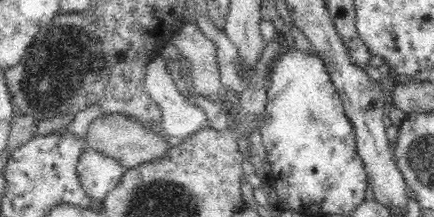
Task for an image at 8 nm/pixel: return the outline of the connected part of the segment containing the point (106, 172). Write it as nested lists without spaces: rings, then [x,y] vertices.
[[[87,149],[78,159],[77,175],[81,187],[92,199],[104,199],[127,171],[116,159],[94,149]]]

